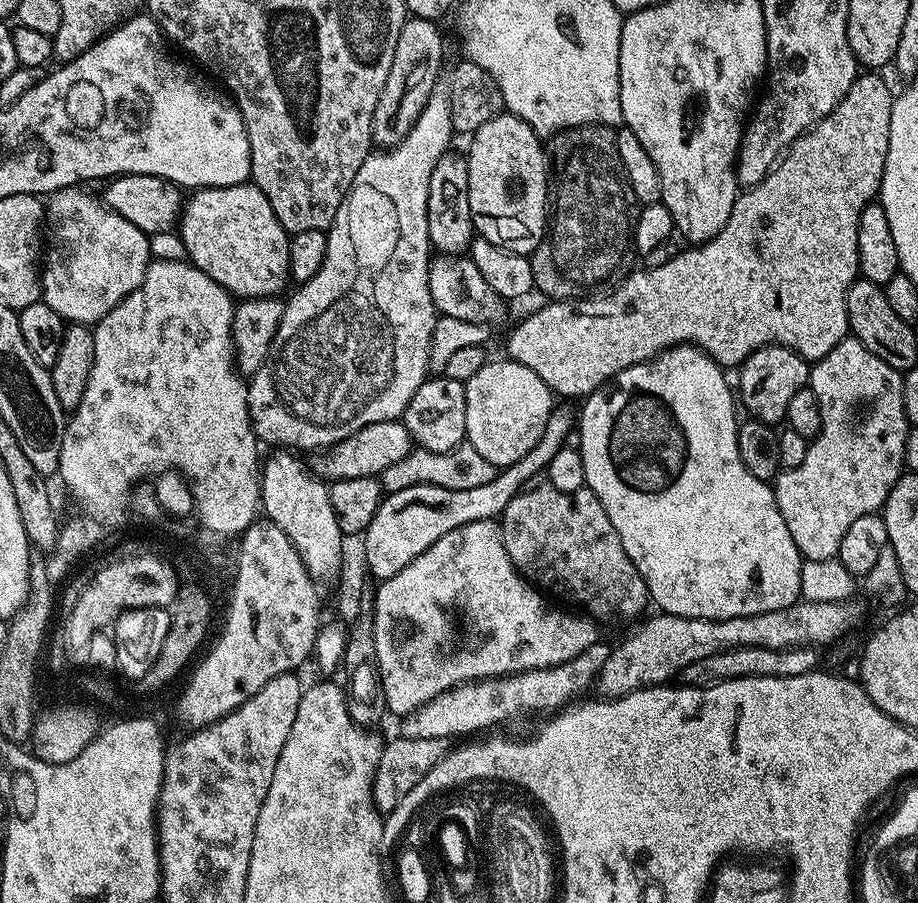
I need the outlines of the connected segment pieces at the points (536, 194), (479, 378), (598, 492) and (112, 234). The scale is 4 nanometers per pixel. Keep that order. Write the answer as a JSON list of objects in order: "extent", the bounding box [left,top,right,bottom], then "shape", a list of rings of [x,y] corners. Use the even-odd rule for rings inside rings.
[{"extent":[466,114,550,254],"shape":[[[501,114],[490,118],[486,126],[471,133],[466,147],[470,170],[470,214],[473,229],[483,239],[494,242],[511,252],[531,254],[545,238],[546,221],[550,216],[550,168],[546,163],[546,148],[541,137],[517,116]]]},{"extent":[463,358,554,470],"shape":[[[507,358],[489,359],[482,370],[474,374],[474,378],[463,381],[463,386],[466,394],[466,440],[497,470],[518,462],[537,445],[554,407],[554,394],[546,382],[542,382],[542,378],[530,370],[530,366],[522,366],[522,362]]]},{"extent":[578,344,802,620],"shape":[[[678,344],[659,352],[650,360],[630,366],[613,376],[601,388],[583,397],[581,408],[578,408],[578,430],[580,443],[578,449],[585,471],[585,485],[602,502],[602,510],[606,510],[606,518],[618,530],[618,538],[622,542],[622,550],[638,566],[638,574],[648,587],[648,595],[653,605],[657,604],[661,613],[686,618],[706,618],[707,620],[725,620],[726,618],[742,618],[753,616],[759,612],[782,610],[797,603],[801,599],[802,557],[798,546],[794,546],[794,538],[790,538],[790,530],[786,530],[786,522],[776,505],[776,494],[771,483],[754,478],[746,466],[742,466],[742,458],[738,454],[738,425],[734,418],[734,388],[728,385],[725,369],[715,360],[692,344]]]},{"extent":[40,186,153,326],"shape":[[[80,186],[63,188],[47,197],[44,206],[47,252],[42,260],[40,287],[43,304],[57,312],[61,320],[94,326],[103,316],[110,314],[122,298],[138,290],[142,278],[146,278],[153,255],[148,233],[138,230],[134,222],[126,222],[122,214],[110,210],[99,195],[91,196],[84,191],[88,190]]]}]

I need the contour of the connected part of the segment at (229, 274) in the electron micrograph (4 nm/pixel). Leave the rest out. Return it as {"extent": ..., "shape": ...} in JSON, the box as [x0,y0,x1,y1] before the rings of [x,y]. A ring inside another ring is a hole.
{"extent":[178,186,290,300],"shape":[[[237,186],[235,188],[202,188],[193,191],[180,214],[178,231],[184,243],[184,255],[196,268],[200,268],[218,286],[236,298],[253,300],[259,296],[281,295],[287,284],[290,284],[290,233],[278,222],[274,206],[267,203],[266,194],[255,186]]]}

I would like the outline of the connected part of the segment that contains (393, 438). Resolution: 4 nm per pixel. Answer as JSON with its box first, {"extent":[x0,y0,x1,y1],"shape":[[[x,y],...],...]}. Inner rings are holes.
{"extent":[310,420,414,482],"shape":[[[400,420],[374,422],[354,434],[350,434],[342,442],[321,451],[310,467],[317,476],[328,482],[345,480],[346,478],[380,478],[396,462],[406,458],[414,449],[414,441],[410,430]]]}

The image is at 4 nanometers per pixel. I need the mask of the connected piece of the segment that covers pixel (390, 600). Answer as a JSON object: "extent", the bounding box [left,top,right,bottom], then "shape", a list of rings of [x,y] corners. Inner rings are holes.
{"extent":[372,520,598,718],"shape":[[[496,520],[470,522],[468,525],[462,525],[460,529],[451,530],[445,537],[439,538],[438,542],[434,542],[434,546],[430,546],[430,550],[418,554],[418,558],[414,558],[414,562],[410,562],[410,566],[398,570],[398,574],[394,574],[394,578],[383,581],[379,587],[376,596],[374,595],[374,611],[372,613],[376,664],[380,667],[387,711],[393,712],[396,718],[403,718],[412,712],[417,712],[423,704],[430,702],[430,698],[438,698],[438,694],[463,684],[474,684],[477,680],[492,680],[495,676],[513,676],[515,672],[542,670],[550,666],[565,664],[578,658],[578,654],[582,654],[582,650],[586,650],[598,640],[598,636],[596,636],[597,621],[591,615],[577,614],[575,611],[572,611],[573,613],[563,612],[562,609],[548,604],[549,597],[541,589],[529,584],[517,572],[515,566],[510,562],[510,554],[506,554],[500,525]]]}

